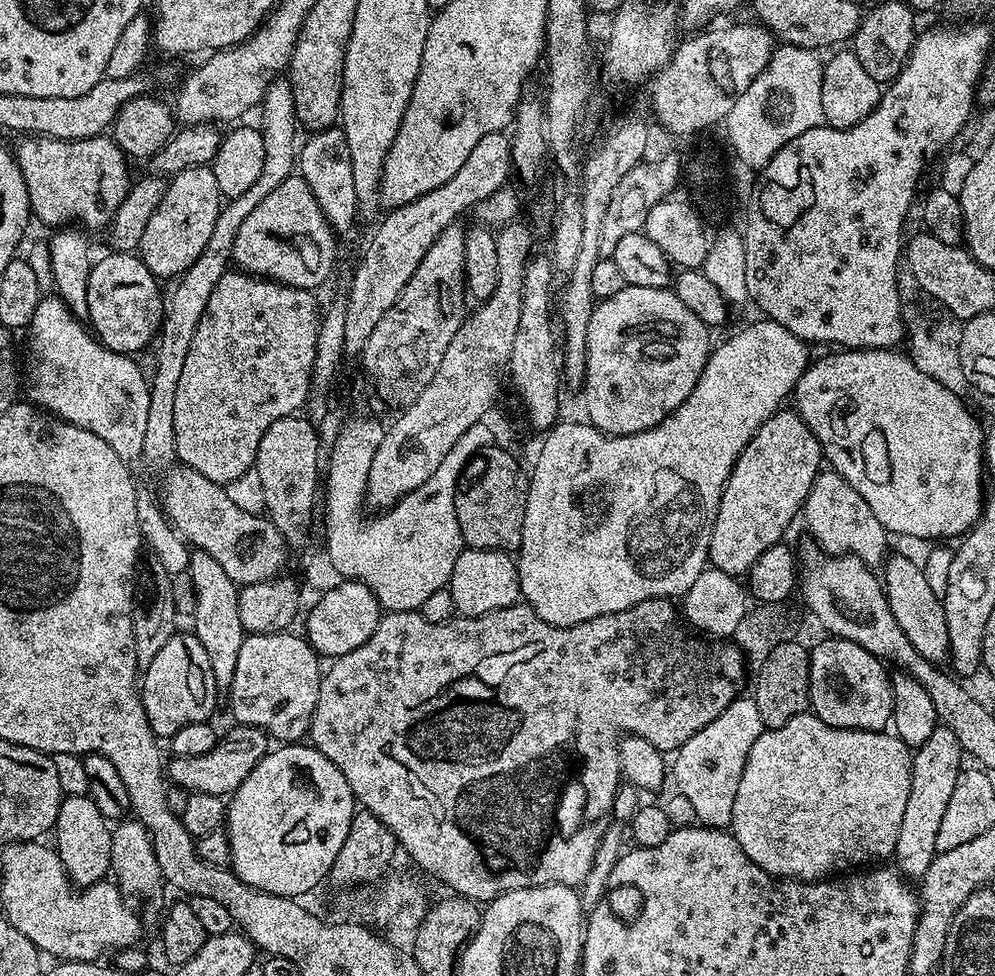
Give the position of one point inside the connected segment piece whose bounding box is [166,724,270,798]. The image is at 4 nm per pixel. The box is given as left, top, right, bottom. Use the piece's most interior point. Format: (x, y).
(220, 773)

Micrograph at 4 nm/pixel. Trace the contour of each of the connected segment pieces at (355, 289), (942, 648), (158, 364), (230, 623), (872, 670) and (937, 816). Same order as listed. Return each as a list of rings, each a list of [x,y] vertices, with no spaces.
[[[505,131],[486,134],[470,150],[462,169],[448,182],[420,195],[414,202],[384,214],[386,216],[373,234],[348,289],[344,348],[347,355],[363,355],[374,327],[392,308],[426,251],[441,233],[468,208],[481,205],[507,185],[505,182],[513,171],[511,146],[511,135]]]
[[[889,555],[882,565],[882,585],[888,599],[890,612],[922,657],[935,665],[943,665],[949,659],[946,614],[941,597],[930,590],[926,574],[919,563],[907,560],[904,556]]]
[[[286,76],[276,77],[268,84],[268,92],[260,103],[262,122],[260,129],[263,134],[263,149],[266,157],[263,158],[263,172],[245,193],[229,199],[220,210],[218,221],[210,236],[206,249],[199,256],[198,262],[190,266],[183,273],[174,292],[168,296],[168,305],[165,307],[164,320],[160,325],[158,339],[155,345],[156,358],[154,372],[150,374],[150,407],[148,409],[147,427],[143,440],[143,457],[147,463],[160,466],[173,465],[177,459],[176,443],[174,442],[174,401],[178,392],[178,381],[182,376],[183,363],[186,362],[187,351],[194,340],[194,333],[202,314],[205,313],[206,303],[209,302],[214,286],[229,269],[234,238],[238,227],[266,198],[272,194],[293,173],[296,166],[298,139],[296,140],[296,108],[293,106],[293,92],[291,80]]]
[[[199,550],[191,553],[186,576],[187,579],[192,579],[192,588],[196,591],[196,609],[192,612],[191,627],[198,642],[202,642],[206,654],[210,654],[210,666],[214,670],[217,689],[231,689],[238,670],[238,653],[242,651],[246,635],[242,619],[239,618],[240,588],[230,578],[230,574],[222,570],[222,565],[216,559]]]
[[[824,638],[820,645],[811,649],[810,694],[808,702],[811,711],[822,722],[835,728],[857,728],[863,732],[882,732],[892,719],[892,681],[885,661],[870,653],[856,642],[837,638]]]
[[[938,724],[930,738],[913,753],[910,798],[906,802],[898,843],[892,855],[896,870],[905,879],[914,882],[921,880],[937,854],[938,829],[957,786],[956,777],[963,767],[962,759],[964,753],[956,734],[943,724]]]

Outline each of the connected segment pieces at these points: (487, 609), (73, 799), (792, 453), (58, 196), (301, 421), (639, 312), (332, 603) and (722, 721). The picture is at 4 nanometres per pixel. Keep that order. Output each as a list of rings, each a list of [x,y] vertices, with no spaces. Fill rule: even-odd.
[[[465,547],[460,551],[446,587],[454,598],[454,606],[460,616],[485,616],[521,599],[516,560],[509,553],[485,548]]]
[[[64,796],[57,814],[54,835],[56,842],[54,849],[60,856],[61,864],[65,868],[72,884],[78,889],[90,887],[103,881],[109,875],[112,866],[112,828],[109,821],[94,806],[91,796]]]
[[[777,410],[767,422],[765,422],[761,428],[756,432],[754,438],[750,438],[750,442],[742,450],[742,454],[736,460],[736,465],[732,468],[730,478],[726,482],[726,486],[722,490],[722,498],[718,502],[718,514],[714,518],[714,530],[710,534],[710,546],[708,547],[708,558],[711,567],[717,568],[720,571],[725,571],[726,574],[740,578],[747,574],[754,566],[754,562],[758,562],[758,558],[770,550],[770,546],[781,543],[785,539],[784,531],[792,524],[792,519],[801,515],[804,499],[810,494],[810,486],[816,481],[816,476],[822,470],[822,453],[820,451],[820,443],[818,438],[811,432],[806,426],[804,419],[800,417],[795,410]]]
[[[101,134],[85,140],[55,140],[49,136],[25,135],[20,145],[15,145],[14,155],[26,182],[26,194],[30,198],[31,215],[44,224],[68,226],[71,220],[77,220],[88,228],[107,229],[112,223],[118,206],[126,198],[130,187],[128,180],[129,157],[116,144],[111,135]]]
[[[291,415],[272,423],[270,429],[263,434],[258,446],[254,474],[258,476],[262,488],[262,496],[268,510],[267,517],[282,534],[289,549],[294,552],[302,549],[310,536],[318,490],[318,473],[320,473],[320,467],[317,464],[319,440],[320,434],[317,427],[307,417]]]
[[[629,284],[618,294],[605,296],[592,309],[586,334],[586,378],[582,385],[587,423],[610,436],[629,436],[658,426],[671,416],[694,390],[708,361],[710,329],[668,288]]]
[[[350,579],[337,583],[310,609],[312,613],[308,616],[306,639],[314,651],[324,658],[335,658],[350,654],[350,650],[358,650],[358,646],[362,646],[362,642],[374,634],[382,615],[376,595],[359,580]]]
[[[744,699],[730,702],[710,726],[704,726],[691,736],[675,753],[676,765],[670,768],[677,790],[700,819],[697,821],[706,828],[727,829],[731,825],[734,797],[738,795],[738,782],[742,782],[742,770],[746,770],[746,758],[754,742],[766,731],[755,699]]]

